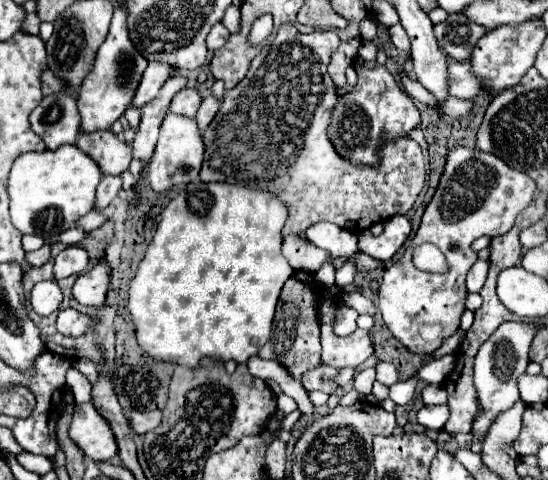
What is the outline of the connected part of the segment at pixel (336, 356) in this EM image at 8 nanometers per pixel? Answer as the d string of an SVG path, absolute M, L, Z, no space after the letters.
M332 286L322 302L322 364L338 370L346 366L358 368L374 354L374 344L368 332L354 332L346 338L338 338L334 334L334 303L339 294L339 289Z

